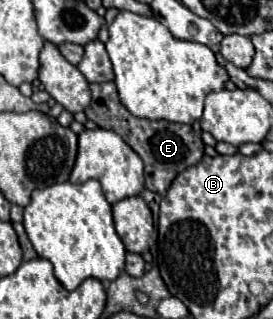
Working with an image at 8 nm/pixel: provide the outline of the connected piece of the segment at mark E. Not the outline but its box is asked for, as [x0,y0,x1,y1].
[85,82,205,194]

